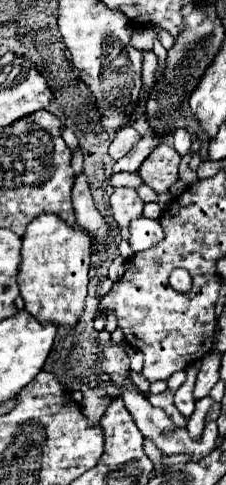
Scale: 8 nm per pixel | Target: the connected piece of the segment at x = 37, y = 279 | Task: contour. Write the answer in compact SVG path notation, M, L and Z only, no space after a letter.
M45 213L27 225L21 241L23 245L17 283L25 309L39 323L59 323L67 329L73 327L83 313L83 303L87 297L91 235L77 225L67 225L53 213Z

